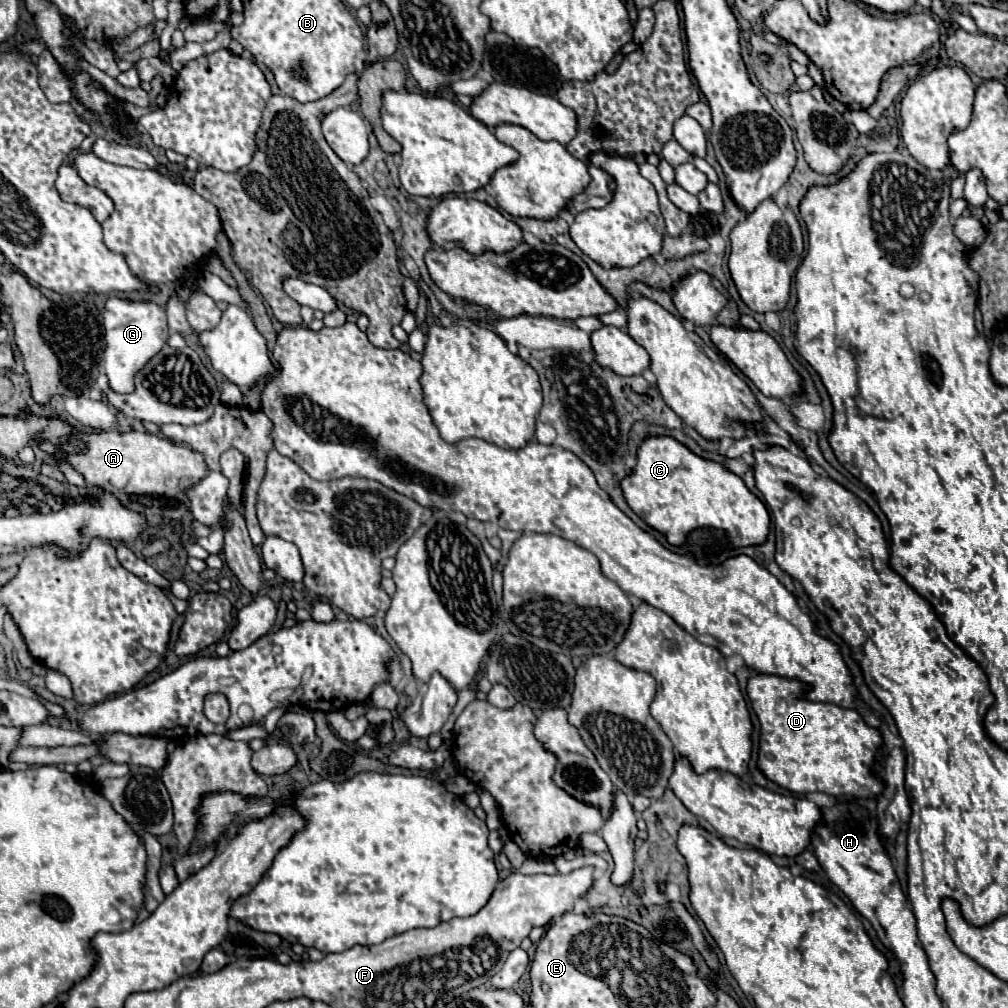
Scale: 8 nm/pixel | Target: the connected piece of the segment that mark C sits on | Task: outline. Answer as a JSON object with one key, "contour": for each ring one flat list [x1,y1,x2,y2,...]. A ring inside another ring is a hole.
{"contour":[[671,436,643,438,637,448,637,464,621,480,621,490,631,510,649,526,663,532,673,546,681,546,685,534,699,526,723,530,733,546,761,544,769,534,769,512,745,482,723,464,697,456]]}

